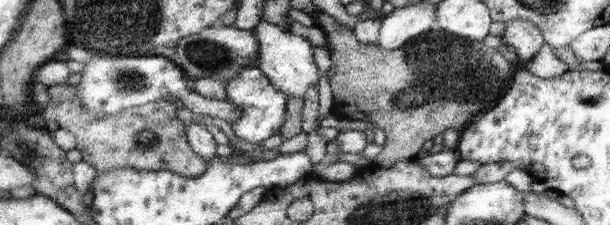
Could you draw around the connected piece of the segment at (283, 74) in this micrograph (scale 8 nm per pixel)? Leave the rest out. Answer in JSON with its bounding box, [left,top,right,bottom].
[253,19,321,98]

